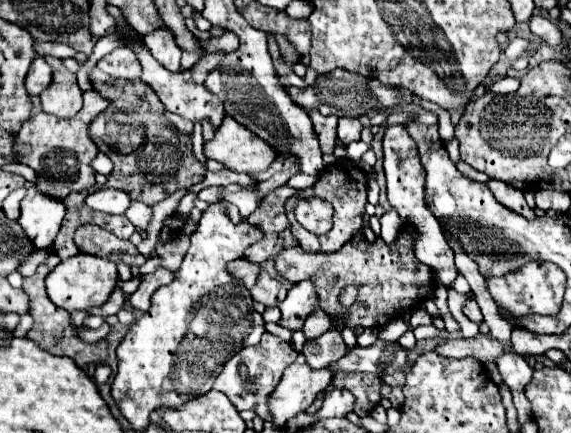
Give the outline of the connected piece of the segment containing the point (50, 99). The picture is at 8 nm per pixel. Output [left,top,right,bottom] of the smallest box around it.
[40,57,82,119]

